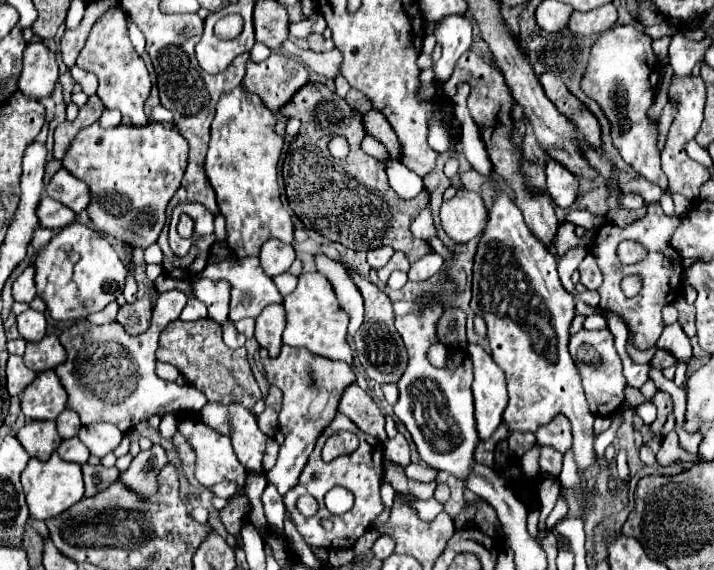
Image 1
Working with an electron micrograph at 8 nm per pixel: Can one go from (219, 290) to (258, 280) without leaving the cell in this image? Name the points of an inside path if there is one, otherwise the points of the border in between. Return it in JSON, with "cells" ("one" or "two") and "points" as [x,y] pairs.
{"cells":"two","points":[[192,283],[200,279],[209,279],[214,281],[228,280],[228,283],[231,285],[230,310],[228,319]]}

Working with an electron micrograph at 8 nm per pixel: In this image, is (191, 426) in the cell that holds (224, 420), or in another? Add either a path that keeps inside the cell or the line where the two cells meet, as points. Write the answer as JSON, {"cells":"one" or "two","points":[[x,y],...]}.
{"cells":"two","points":[[198,415],[201,422],[213,428],[219,434],[228,436],[231,439],[235,456],[237,456],[237,460],[244,466],[246,473],[248,473]]}

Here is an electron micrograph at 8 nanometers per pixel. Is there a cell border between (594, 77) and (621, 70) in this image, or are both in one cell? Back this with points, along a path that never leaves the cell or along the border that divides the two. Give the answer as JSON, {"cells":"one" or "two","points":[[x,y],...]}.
{"cells":"one","points":[[607,75]]}

